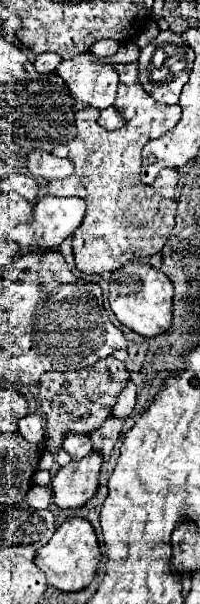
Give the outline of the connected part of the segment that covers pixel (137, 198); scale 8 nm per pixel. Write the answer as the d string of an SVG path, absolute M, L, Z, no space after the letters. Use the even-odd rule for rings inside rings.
M138 61L122 65L114 63L114 69L120 75L118 83L118 93L114 107L118 113L122 113L126 125L118 131L106 131L98 125L98 109L88 107L76 113L76 139L68 145L68 159L74 163L74 175L66 179L52 179L48 181L48 195L54 197L80 197L86 203L86 215L82 225L74 231L72 237L72 249L74 249L74 261L76 267L82 273L92 273L92 275L104 275L112 273L114 269L122 267L126 261L132 261L134 257L150 257L156 255L166 239L170 237L170 231L174 227L174 217L176 217L176 185L178 185L179 174L177 169L166 168L159 173L152 185L144 185L140 179L140 167L142 167L142 147L152 139L160 137L166 131L170 131L176 121L180 119L180 107L178 105L164 105L154 101L146 91L142 89L138 81Z

